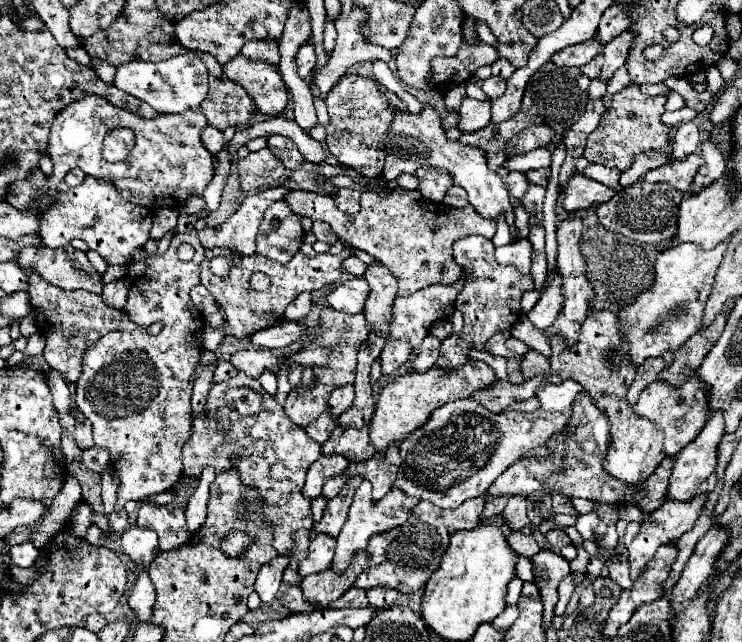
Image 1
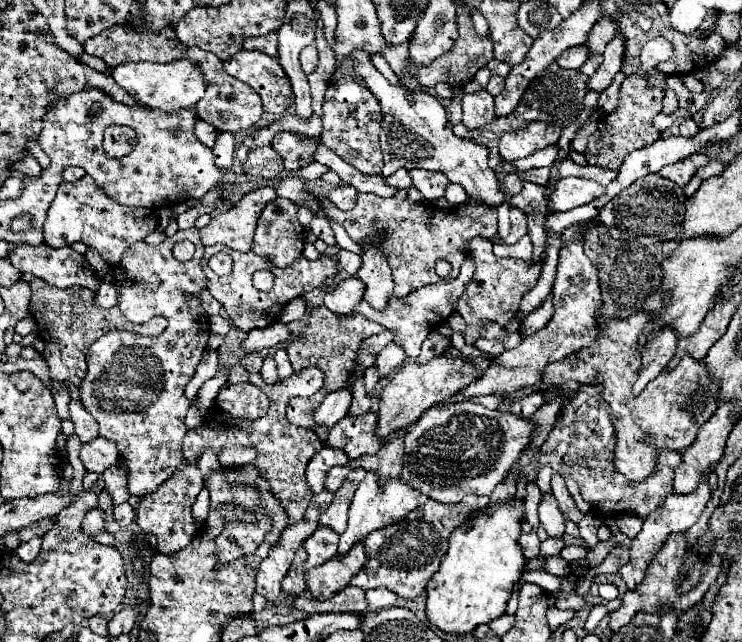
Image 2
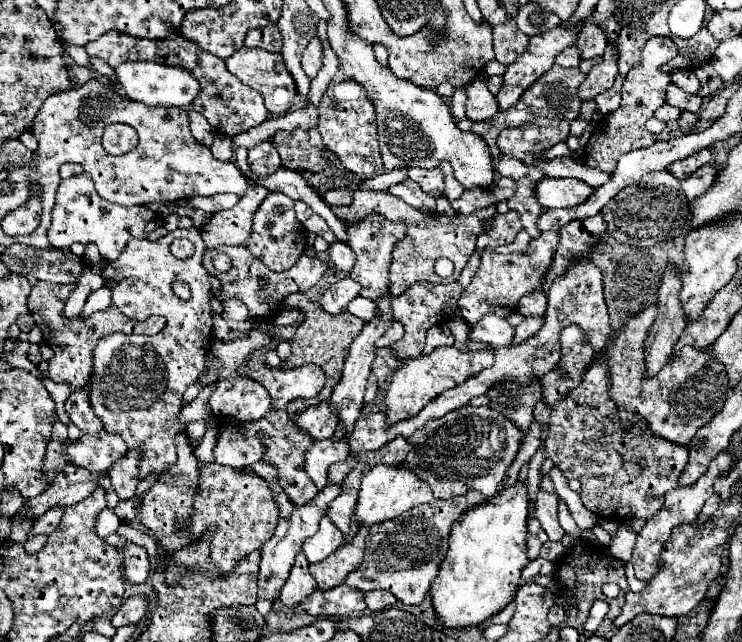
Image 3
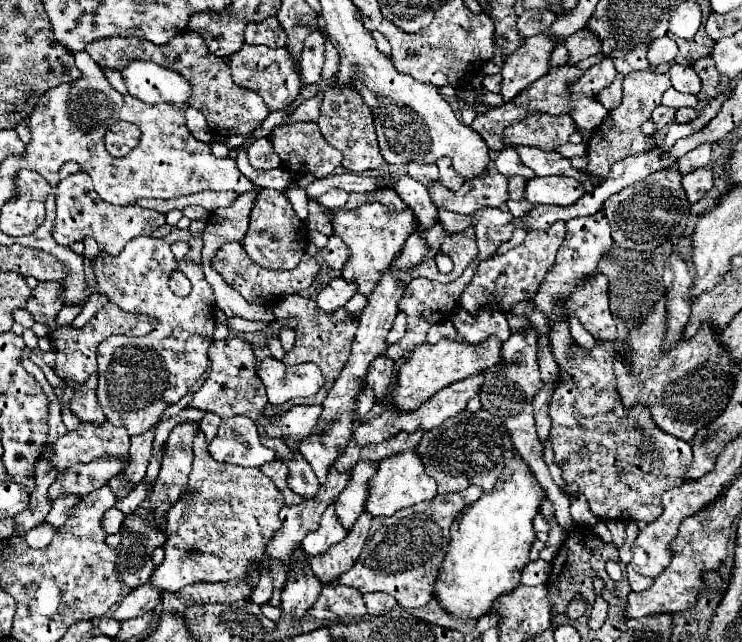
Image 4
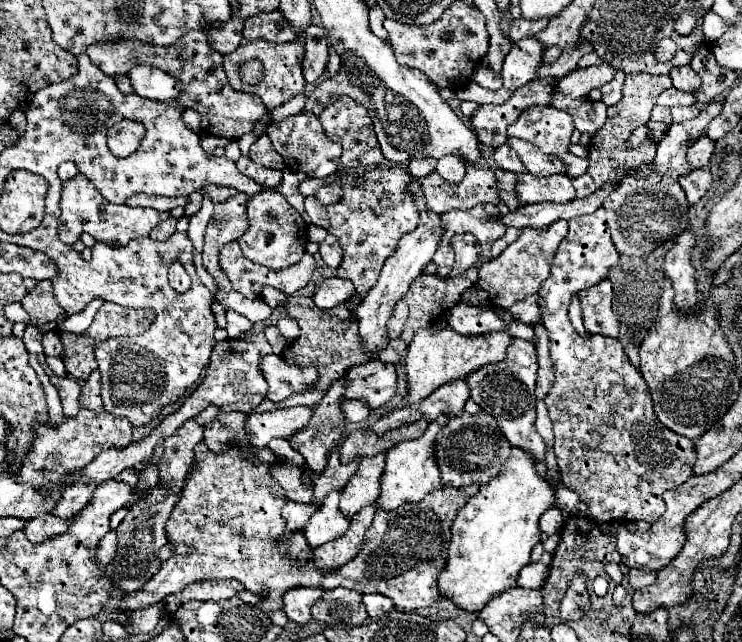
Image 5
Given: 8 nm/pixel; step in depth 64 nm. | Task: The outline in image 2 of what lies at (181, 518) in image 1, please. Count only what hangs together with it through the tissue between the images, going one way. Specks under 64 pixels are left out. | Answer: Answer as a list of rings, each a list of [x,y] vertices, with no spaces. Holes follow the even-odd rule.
[[[182,460],[172,478],[168,478],[164,484],[160,484],[160,488],[150,492],[148,496],[140,498],[140,504],[136,510],[138,526],[146,534],[154,534],[158,538],[158,552],[172,554],[192,542],[196,534],[196,524],[192,518],[192,504],[202,488],[204,488],[204,480],[202,480],[200,468],[196,464],[188,464],[188,460]]]

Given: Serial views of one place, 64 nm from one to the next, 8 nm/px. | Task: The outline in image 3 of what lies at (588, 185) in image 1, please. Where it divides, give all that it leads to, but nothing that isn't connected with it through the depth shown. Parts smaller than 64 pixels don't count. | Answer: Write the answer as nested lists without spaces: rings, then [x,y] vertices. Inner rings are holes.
[[[542,178],[534,184],[534,196],[544,208],[572,208],[582,204],[594,188],[576,178]]]

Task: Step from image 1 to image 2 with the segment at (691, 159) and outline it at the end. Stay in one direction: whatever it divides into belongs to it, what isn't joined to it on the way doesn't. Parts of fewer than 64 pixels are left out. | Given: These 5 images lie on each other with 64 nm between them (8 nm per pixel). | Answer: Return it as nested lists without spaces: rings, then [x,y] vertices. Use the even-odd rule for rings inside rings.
[[[698,152],[698,154],[692,154],[692,156],[684,158],[684,160],[676,162],[676,164],[672,164],[672,166],[664,166],[658,174],[674,180],[678,186],[684,186],[684,184],[688,184],[688,180],[694,176],[694,172],[698,168],[702,168],[704,164],[708,164],[708,160],[710,158],[706,154]]]

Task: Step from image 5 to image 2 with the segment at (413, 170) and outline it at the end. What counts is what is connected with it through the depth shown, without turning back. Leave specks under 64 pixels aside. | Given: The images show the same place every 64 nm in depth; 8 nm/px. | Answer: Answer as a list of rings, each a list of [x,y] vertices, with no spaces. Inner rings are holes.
[[[414,168],[410,170],[414,186],[422,192],[426,200],[438,200],[444,196],[444,190],[448,186],[448,178],[444,172],[430,172],[430,170],[420,170]]]

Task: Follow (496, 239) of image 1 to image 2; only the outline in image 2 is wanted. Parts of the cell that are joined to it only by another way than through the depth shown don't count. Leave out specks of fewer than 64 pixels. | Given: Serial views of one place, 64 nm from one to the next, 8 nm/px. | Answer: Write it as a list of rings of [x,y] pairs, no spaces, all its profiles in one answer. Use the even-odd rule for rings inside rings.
[[[504,202],[496,210],[498,215],[498,231],[496,235],[505,240],[511,228],[509,219],[510,206],[507,202]]]

